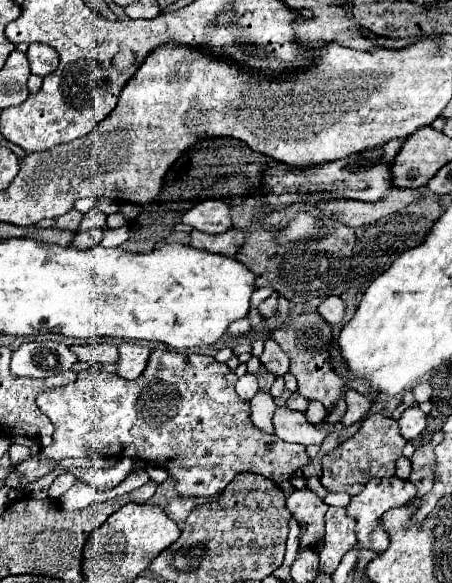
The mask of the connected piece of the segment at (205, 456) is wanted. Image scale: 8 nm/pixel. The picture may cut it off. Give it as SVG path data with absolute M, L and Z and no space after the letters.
M155 348L149 354L147 368L137 380L125 380L107 374L101 368L83 370L73 384L47 390L37 398L39 408L49 416L55 426L53 444L41 448L41 462L53 464L63 458L131 458L145 464L165 466L177 494L185 498L213 498L233 480L239 472L257 472L271 478L275 484L291 480L291 476L311 462L303 444L283 442L275 434L267 434L253 426L249 402L241 400L235 390L237 376L227 364L217 362L213 356L181 354Z

